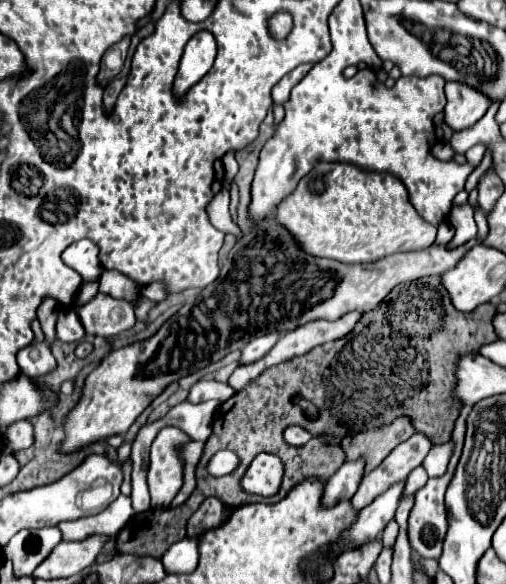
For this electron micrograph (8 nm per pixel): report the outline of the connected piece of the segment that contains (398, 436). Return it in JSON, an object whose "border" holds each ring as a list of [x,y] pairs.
{"border":[[[401,416],[391,424],[345,436],[341,444],[347,460],[355,460],[355,456],[367,456],[367,472],[371,472],[393,452],[397,444],[411,438],[413,434],[415,428],[411,424],[411,418]]]}

